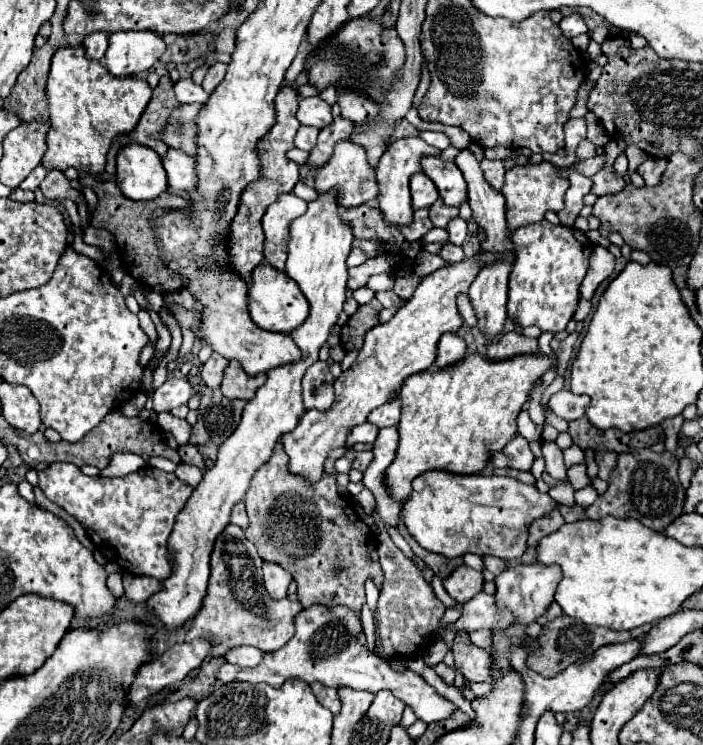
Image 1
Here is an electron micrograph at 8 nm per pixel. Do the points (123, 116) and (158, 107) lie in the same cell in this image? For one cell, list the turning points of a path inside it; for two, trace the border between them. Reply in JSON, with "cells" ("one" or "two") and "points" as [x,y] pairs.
{"cells":"two","points":[[104,172],[106,155],[111,147],[111,142],[118,135],[131,133],[131,130],[135,129],[147,104],[151,101],[152,89]]}

